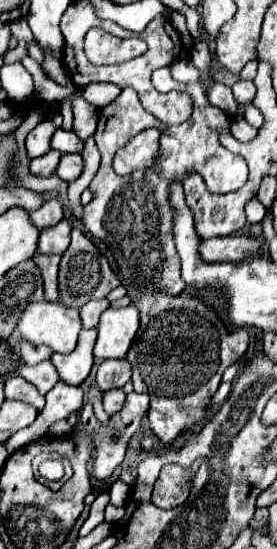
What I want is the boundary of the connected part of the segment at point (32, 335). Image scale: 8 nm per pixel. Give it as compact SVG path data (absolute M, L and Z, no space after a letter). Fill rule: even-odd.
M50 301L30 303L18 321L18 333L24 341L30 345L48 345L58 353L72 353L80 331L78 309Z

